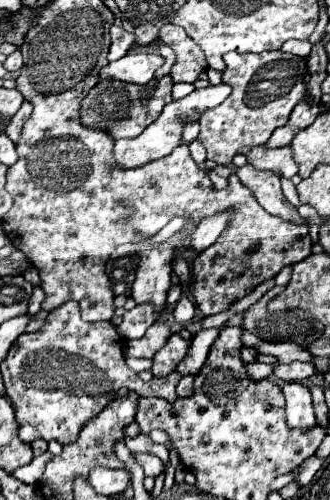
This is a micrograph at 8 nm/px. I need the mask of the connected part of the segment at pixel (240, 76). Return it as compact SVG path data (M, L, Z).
M229 51L225 55L223 83L231 85L231 95L213 109L203 111L199 123L199 141L207 149L207 159L217 165L229 165L235 155L247 155L253 147L265 145L277 127L283 127L297 103L313 103L307 95L307 61L283 51L263 51L263 53L237 53Z

